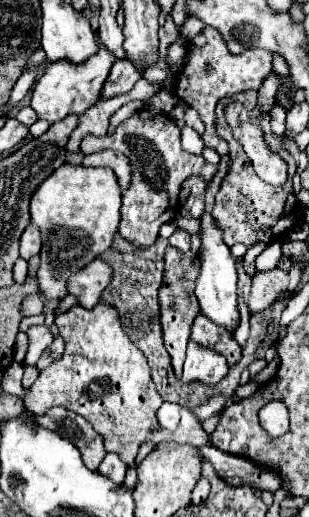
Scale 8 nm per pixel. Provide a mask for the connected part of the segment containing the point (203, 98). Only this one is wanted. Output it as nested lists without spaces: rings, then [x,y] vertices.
[[[207,26],[203,32],[207,34],[207,46],[201,50],[195,50],[189,56],[189,62],[183,66],[183,70],[175,82],[175,94],[199,112],[201,122],[205,124],[205,134],[203,134],[205,146],[217,150],[219,154],[227,154],[229,146],[215,130],[215,120],[217,120],[215,106],[219,104],[219,100],[233,98],[239,92],[259,90],[259,86],[271,74],[271,52],[255,48],[255,50],[249,50],[243,54],[231,54],[221,32],[217,32],[217,28]]]

